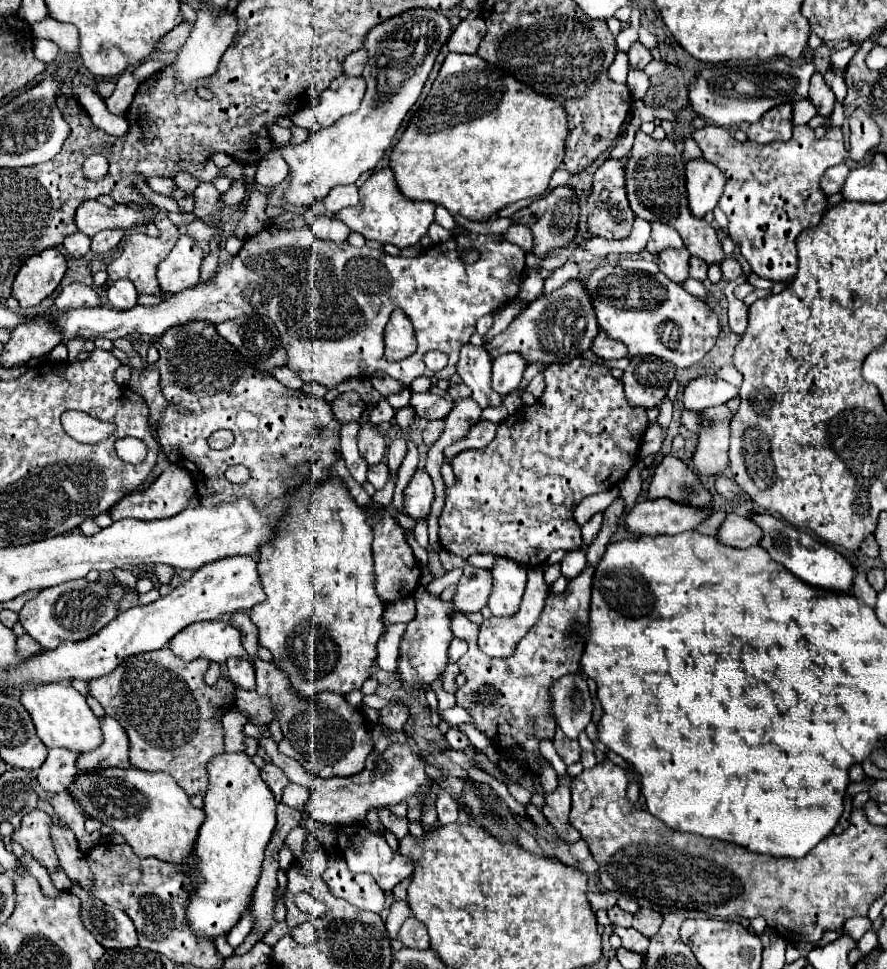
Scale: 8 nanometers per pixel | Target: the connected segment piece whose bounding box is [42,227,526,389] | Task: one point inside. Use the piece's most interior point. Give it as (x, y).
(330, 302)

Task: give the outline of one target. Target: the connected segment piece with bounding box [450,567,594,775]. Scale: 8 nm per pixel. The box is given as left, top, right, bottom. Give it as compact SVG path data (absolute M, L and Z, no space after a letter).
M586 567L576 579L570 581L568 589L562 595L548 597L542 609L542 615L530 627L528 635L518 643L514 655L510 659L490 659L484 655L476 642L479 626L474 624L463 613L456 613L450 623L450 631L454 637L466 639L468 653L458 659L460 671L466 675L466 683L456 689L456 705L466 709L472 717L472 723L486 735L486 739L494 747L506 747L508 751L516 751L516 759L532 769L534 775L540 771L540 743L544 739L552 739L556 725L550 713L548 703L548 687L558 681L562 675L570 675L578 671L578 659L582 647L576 641L566 637L570 625L578 621L586 621L590 607L590 585L592 585L594 567Z

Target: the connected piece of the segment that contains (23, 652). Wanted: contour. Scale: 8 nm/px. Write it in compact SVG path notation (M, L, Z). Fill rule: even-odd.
M24 633L22 637L16 639L16 651L18 651L18 655L20 655L22 659L28 659L28 657L32 657L34 653L42 651L42 647L40 647L38 643L34 643L34 639L32 639L30 635Z

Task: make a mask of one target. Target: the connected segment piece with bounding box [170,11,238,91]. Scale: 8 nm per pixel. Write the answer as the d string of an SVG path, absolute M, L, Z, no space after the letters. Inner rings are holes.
M198 11L198 19L196 19L186 43L178 49L176 57L170 63L170 67L174 71L174 79L178 83L182 83L184 87L192 87L192 89L198 91L202 87L202 81L208 79L210 75L214 75L214 71L218 69L220 57L224 55L224 51L232 43L236 29L238 27L236 27L234 13L222 11L220 15L214 15L214 13L208 13L208 11Z

